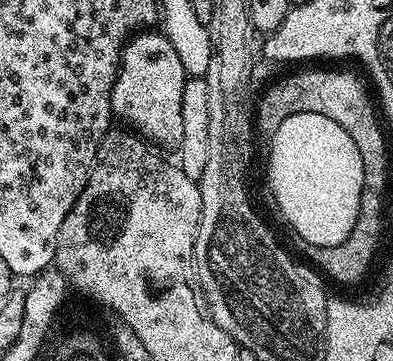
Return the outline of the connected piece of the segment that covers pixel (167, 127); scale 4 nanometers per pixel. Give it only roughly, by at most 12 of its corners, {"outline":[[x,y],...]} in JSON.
{"outline":[[171,41],[125,44],[113,114],[150,144],[183,141],[187,76]]}

